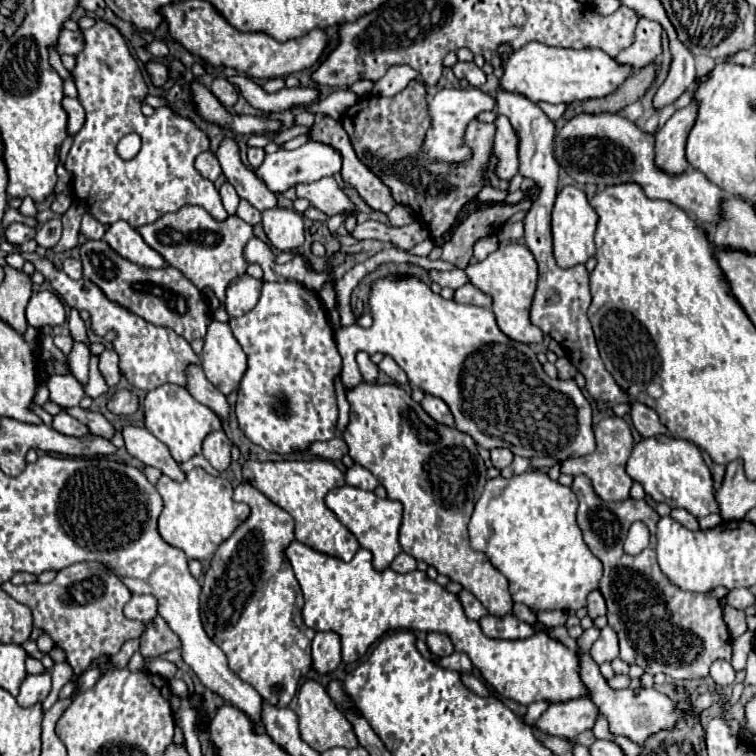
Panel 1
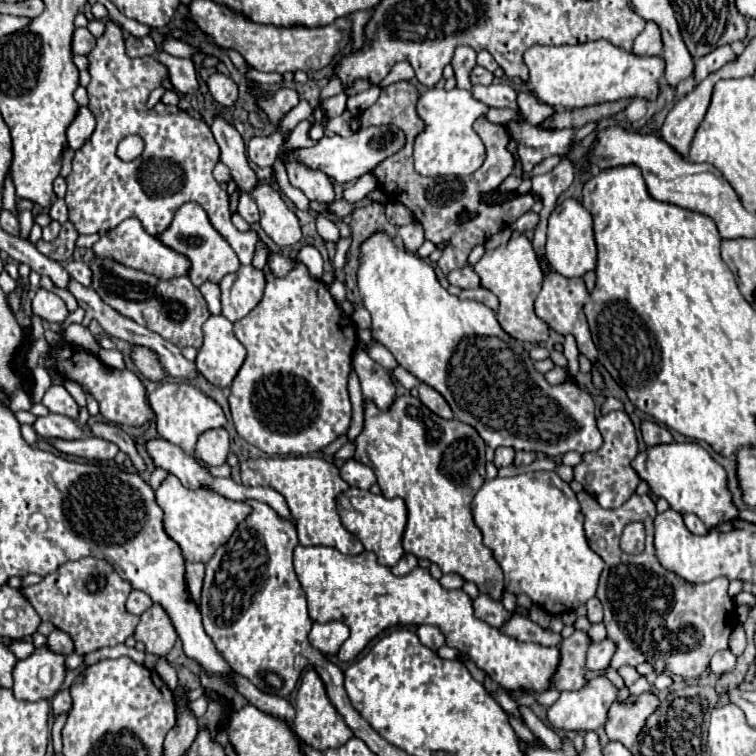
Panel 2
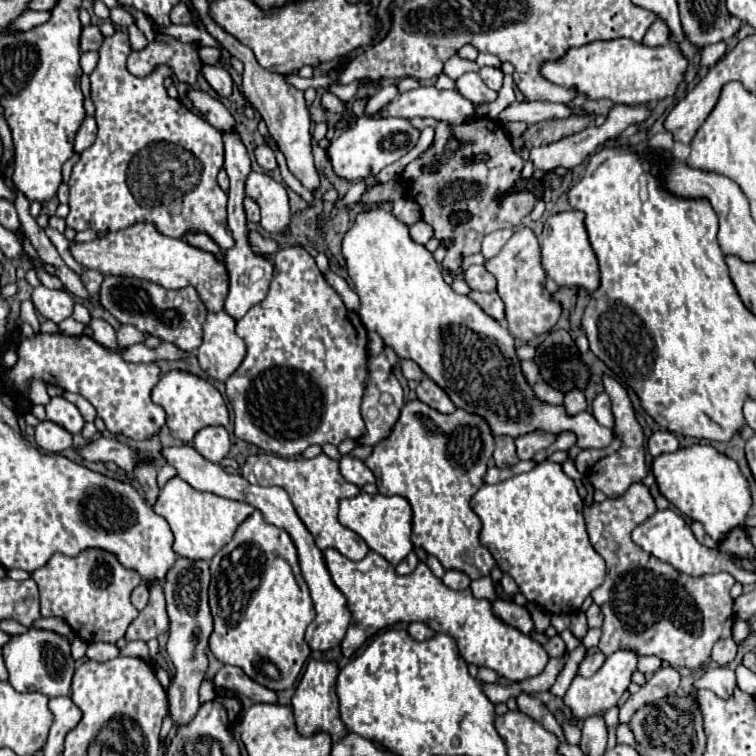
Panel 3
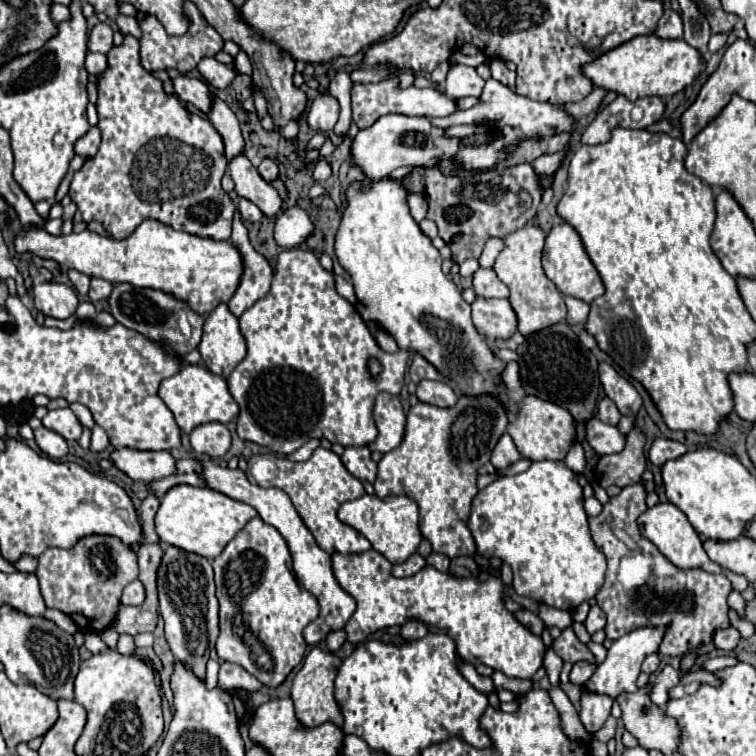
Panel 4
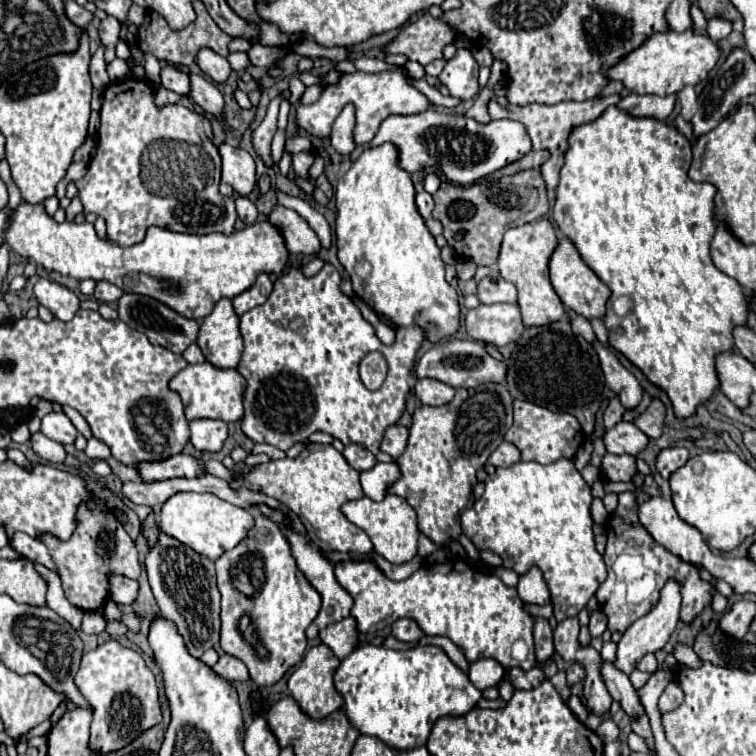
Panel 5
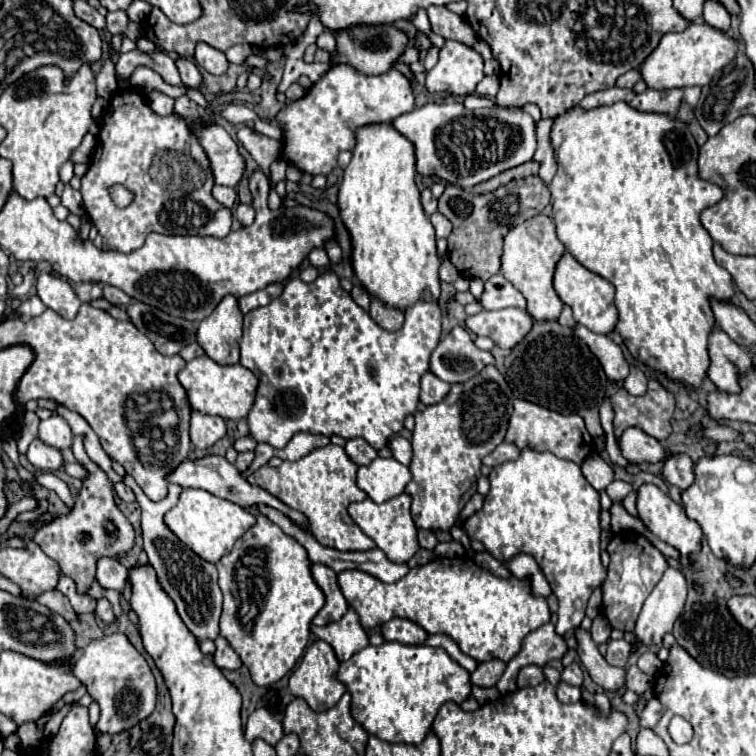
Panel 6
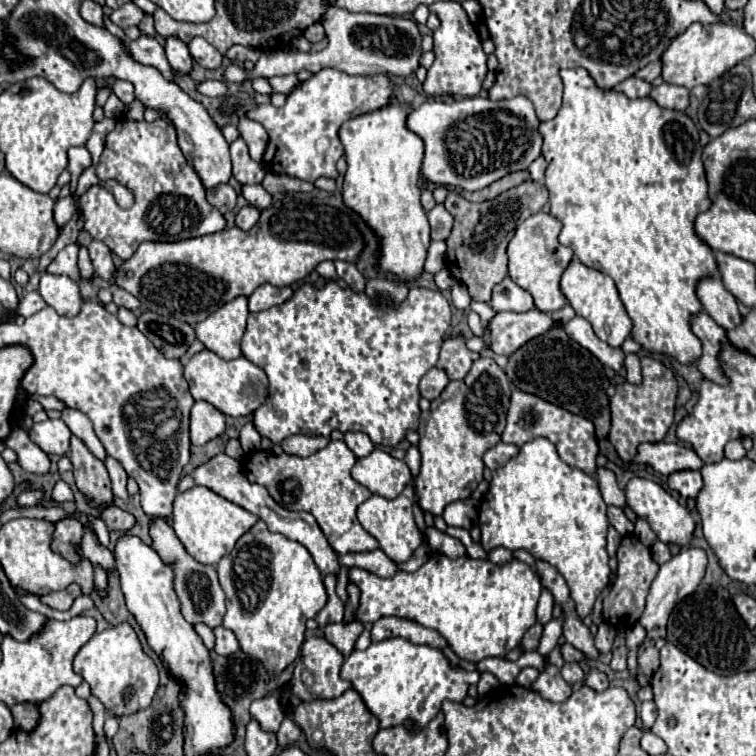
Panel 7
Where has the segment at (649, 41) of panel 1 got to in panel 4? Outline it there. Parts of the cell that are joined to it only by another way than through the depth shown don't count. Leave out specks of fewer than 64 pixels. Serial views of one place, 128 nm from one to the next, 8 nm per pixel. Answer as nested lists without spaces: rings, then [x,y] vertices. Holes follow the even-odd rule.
[[[666,8],[664,16],[658,22],[656,34],[664,36],[664,38],[682,38],[682,18],[680,18],[680,14],[672,8]]]

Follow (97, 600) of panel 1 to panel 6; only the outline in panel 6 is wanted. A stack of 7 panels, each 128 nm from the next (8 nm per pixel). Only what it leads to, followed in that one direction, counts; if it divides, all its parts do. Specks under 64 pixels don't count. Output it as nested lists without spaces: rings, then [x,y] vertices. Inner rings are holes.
[[[78,436],[74,438],[72,450],[74,450],[74,456],[80,462],[80,466],[88,472],[88,476],[82,480],[80,494],[78,494],[76,504],[70,510],[70,514],[60,516],[60,518],[52,520],[50,524],[44,524],[36,532],[34,540],[36,540],[36,544],[40,544],[40,548],[50,558],[54,558],[60,564],[62,572],[76,582],[78,592],[84,594],[96,576],[96,556],[116,556],[116,554],[128,552],[134,546],[134,528],[114,502],[110,478],[98,464],[94,464],[88,458],[82,438],[78,438]]]

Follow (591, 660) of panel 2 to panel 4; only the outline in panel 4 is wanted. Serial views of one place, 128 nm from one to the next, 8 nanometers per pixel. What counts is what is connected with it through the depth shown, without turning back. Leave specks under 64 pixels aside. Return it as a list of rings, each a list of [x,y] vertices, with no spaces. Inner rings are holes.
[[[576,662],[574,666],[572,666],[572,672],[570,672],[570,682],[574,682],[574,684],[584,684],[584,682],[588,682],[590,680],[590,676],[594,674],[594,668],[592,668],[592,664],[584,664],[584,662]]]

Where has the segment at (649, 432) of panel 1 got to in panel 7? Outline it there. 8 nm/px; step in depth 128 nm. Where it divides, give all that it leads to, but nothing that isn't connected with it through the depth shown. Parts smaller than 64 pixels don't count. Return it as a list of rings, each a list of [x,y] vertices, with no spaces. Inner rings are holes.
[[[674,472],[672,476],[668,476],[668,486],[676,492],[680,492],[682,498],[692,498],[696,500],[698,492],[702,490],[702,476],[700,472]]]

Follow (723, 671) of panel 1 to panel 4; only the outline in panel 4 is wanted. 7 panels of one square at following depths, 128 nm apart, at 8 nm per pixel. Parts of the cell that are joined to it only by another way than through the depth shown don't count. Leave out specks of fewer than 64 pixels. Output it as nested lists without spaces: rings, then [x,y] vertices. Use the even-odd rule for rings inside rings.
[[[728,626],[728,628],[718,630],[716,636],[714,636],[716,648],[718,650],[724,650],[724,652],[732,652],[738,642],[740,642],[740,632],[734,626]]]

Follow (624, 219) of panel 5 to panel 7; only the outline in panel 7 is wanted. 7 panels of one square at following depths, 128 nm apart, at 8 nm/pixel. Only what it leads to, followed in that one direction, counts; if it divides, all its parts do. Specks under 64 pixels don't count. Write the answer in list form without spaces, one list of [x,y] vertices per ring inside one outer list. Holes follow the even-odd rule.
[[[584,68],[560,70],[560,76],[562,76],[562,82],[564,82],[562,106],[560,106],[558,114],[552,120],[540,124],[540,134],[544,136],[542,156],[548,162],[544,184],[546,184],[548,192],[550,192],[550,214],[556,216],[564,224],[562,232],[560,232],[560,244],[572,248],[574,256],[578,256],[578,260],[582,264],[586,264],[588,268],[594,268],[594,270],[600,270],[600,272],[608,274],[616,282],[616,288],[618,288],[620,298],[622,298],[622,302],[626,306],[626,312],[632,318],[632,322],[634,322],[632,338],[636,342],[640,342],[644,350],[658,352],[658,354],[668,354],[668,356],[674,356],[682,364],[690,364],[690,362],[696,360],[696,356],[700,356],[700,342],[696,340],[696,336],[692,336],[692,330],[688,328],[690,316],[700,312],[700,308],[702,308],[700,300],[696,298],[696,284],[698,284],[700,278],[712,276],[716,272],[716,260],[714,260],[712,250],[694,232],[694,218],[698,216],[698,212],[706,212],[710,208],[708,184],[706,184],[704,166],[702,166],[702,158],[700,158],[702,156],[702,146],[700,146],[698,130],[696,130],[692,118],[688,118],[684,112],[660,108],[650,96],[630,100],[622,92],[604,90],[604,88],[596,86],[594,78]]]

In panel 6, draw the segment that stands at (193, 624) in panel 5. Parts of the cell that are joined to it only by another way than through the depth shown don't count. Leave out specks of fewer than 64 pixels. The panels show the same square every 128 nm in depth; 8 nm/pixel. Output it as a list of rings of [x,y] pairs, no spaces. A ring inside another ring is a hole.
[[[132,476],[122,478],[136,494],[136,500],[142,508],[142,534],[144,534],[144,550],[148,554],[150,564],[156,568],[158,576],[160,576],[160,584],[164,586],[164,590],[168,592],[168,596],[172,596],[180,618],[184,620],[184,624],[188,626],[188,630],[198,638],[210,638],[214,640],[218,636],[218,622],[220,622],[220,614],[222,614],[222,592],[218,588],[218,572],[216,566],[202,560],[200,556],[196,556],[188,546],[184,546],[176,534],[164,524],[164,514],[178,502],[178,496],[182,492],[182,486],[178,484],[170,484],[170,494],[160,500],[160,502],[152,502],[144,496],[142,488],[136,484],[136,480]]]

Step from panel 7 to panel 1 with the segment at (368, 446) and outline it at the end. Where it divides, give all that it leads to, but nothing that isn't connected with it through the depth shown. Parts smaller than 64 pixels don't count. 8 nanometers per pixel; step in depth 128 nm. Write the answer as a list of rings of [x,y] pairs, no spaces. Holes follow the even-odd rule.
[[[360,464],[350,466],[344,476],[346,476],[348,486],[356,486],[356,488],[362,488],[362,490],[374,490],[378,486],[378,480],[374,478],[374,474]]]

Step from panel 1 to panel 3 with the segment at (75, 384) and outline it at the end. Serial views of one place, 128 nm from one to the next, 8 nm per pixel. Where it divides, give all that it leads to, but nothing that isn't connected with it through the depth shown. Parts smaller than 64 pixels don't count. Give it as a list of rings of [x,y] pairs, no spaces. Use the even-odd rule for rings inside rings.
[[[62,396],[50,400],[50,404],[46,406],[46,420],[62,426],[70,434],[78,434],[84,426],[84,418],[80,416],[78,408],[68,400],[64,400]]]

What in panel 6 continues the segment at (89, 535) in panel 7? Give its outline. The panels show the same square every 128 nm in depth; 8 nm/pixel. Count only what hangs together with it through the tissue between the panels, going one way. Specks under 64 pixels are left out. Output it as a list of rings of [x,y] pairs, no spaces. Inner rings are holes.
[[[100,556],[96,562],[96,578],[102,588],[112,588],[116,592],[122,592],[126,586],[128,570],[116,558]]]

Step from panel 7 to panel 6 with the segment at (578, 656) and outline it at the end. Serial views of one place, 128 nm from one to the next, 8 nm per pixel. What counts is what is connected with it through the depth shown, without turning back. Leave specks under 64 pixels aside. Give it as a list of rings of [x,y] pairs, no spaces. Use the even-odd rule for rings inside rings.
[[[552,622],[536,628],[522,640],[520,652],[508,662],[506,672],[498,680],[496,688],[500,690],[500,694],[514,692],[516,690],[516,674],[522,666],[528,666],[528,664],[544,666],[546,662],[550,662],[554,658],[558,658],[558,660],[564,658],[566,652],[568,652],[568,646],[566,646],[564,638],[556,634]]]

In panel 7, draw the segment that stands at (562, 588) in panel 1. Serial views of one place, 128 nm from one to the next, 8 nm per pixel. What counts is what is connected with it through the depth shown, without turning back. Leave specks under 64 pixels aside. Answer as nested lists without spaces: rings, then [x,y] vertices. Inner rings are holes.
[[[544,438],[526,442],[520,448],[516,458],[508,460],[504,466],[492,472],[490,490],[480,504],[478,526],[482,530],[480,542],[486,552],[498,546],[508,548],[508,550],[524,548],[534,558],[542,558],[550,562],[554,568],[558,568],[558,572],[566,578],[570,596],[576,602],[576,612],[580,618],[592,612],[596,598],[610,582],[610,566],[608,566],[608,552],[606,552],[606,534],[608,534],[610,524],[608,524],[606,504],[602,500],[598,482],[586,472],[564,464],[554,444]],[[544,630],[544,632],[542,632],[542,638],[540,638],[540,644],[538,644],[538,648],[536,648],[536,652],[542,654],[542,656],[548,656],[548,654],[552,652],[552,648],[556,646],[558,636],[562,636],[562,630]]]

